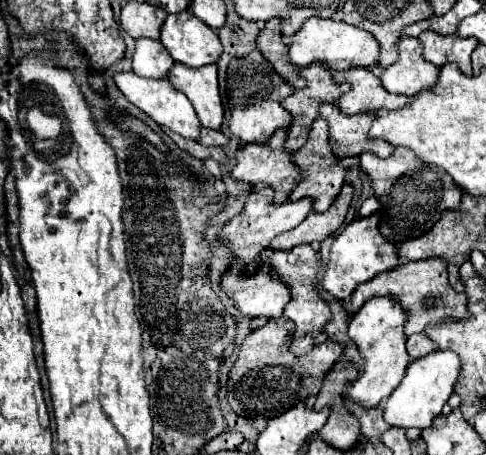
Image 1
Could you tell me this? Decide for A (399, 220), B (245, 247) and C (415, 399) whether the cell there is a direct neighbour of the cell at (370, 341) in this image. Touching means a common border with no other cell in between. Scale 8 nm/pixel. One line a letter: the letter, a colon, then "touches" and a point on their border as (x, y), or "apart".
A: apart
B: apart
C: touches (397, 385)

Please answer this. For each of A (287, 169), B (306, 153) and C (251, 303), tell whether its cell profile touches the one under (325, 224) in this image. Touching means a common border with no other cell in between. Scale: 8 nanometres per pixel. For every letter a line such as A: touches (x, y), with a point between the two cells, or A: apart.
A: apart
B: touches (332, 202)
C: apart

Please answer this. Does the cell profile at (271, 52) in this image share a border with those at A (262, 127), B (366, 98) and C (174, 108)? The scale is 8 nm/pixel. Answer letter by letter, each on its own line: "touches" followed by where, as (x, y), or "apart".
A: touches (275, 69)
B: apart
C: apart

